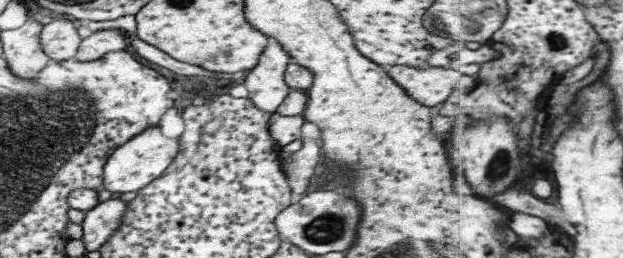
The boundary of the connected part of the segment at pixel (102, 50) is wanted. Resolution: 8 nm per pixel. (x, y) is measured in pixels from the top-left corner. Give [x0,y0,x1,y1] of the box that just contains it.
[73,29,128,62]

